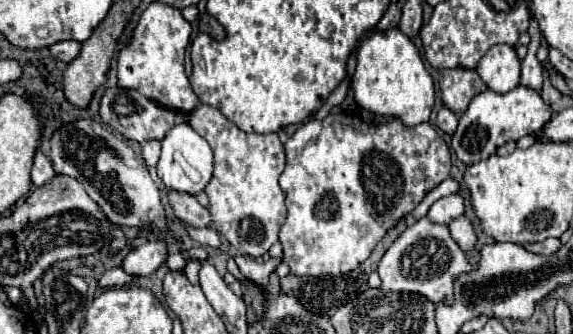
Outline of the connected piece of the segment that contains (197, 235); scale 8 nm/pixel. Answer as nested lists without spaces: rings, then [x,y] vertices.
[[[184,225],[186,229],[188,229],[188,233],[190,233],[190,237],[192,239],[196,239],[198,243],[202,243],[202,245],[208,245],[208,247],[220,247],[220,238],[219,234],[214,231],[214,229],[190,229],[188,225]]]

